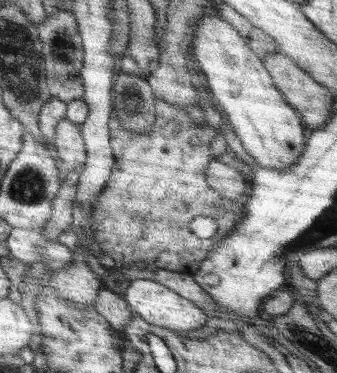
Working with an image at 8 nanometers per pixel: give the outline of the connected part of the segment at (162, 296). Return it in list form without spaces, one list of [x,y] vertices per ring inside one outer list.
[[[142,277],[138,280],[129,281],[125,285],[123,298],[134,315],[140,316],[152,325],[178,331],[190,331],[205,325],[208,319],[205,308],[192,303],[189,299],[178,295],[157,281],[149,279],[146,281],[146,279],[148,277]]]

